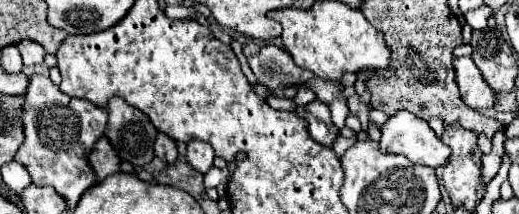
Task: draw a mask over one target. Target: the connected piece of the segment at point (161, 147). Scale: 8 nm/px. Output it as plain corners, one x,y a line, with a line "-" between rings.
158,134
156,142
154,142
154,154
158,158
162,158
166,164
174,164
176,158
178,158
176,142
172,138
168,138
166,134

